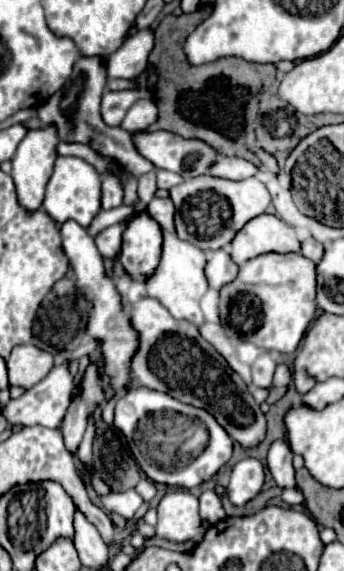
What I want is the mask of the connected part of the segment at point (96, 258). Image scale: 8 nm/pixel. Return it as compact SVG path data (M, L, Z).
M69 219L69 223L61 223L59 233L61 233L61 239L63 239L63 249L65 249L65 253L67 253L69 261L71 261L73 273L77 277L77 287L93 303L93 309L89 313L87 333L101 341L103 371L111 377L113 385L117 387L117 395L109 403L105 403L105 407L101 409L103 423L111 425L113 423L113 405L127 391L127 385L129 385L129 377L131 377L129 361L131 361L131 357L133 357L133 353L137 349L137 333L135 333L135 329L131 329L129 315L119 303L119 293L115 289L115 281L105 275L103 257L99 255L99 251L95 247L95 241L87 235L87 231L79 223L73 223L73 219Z

